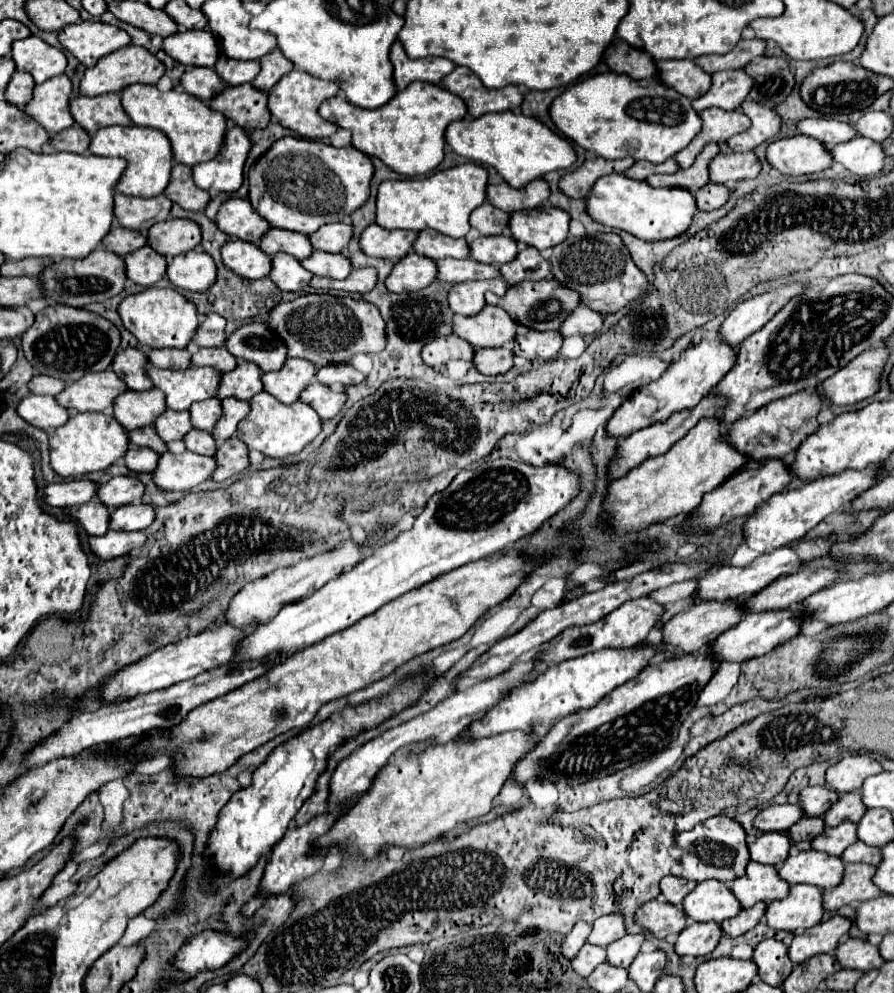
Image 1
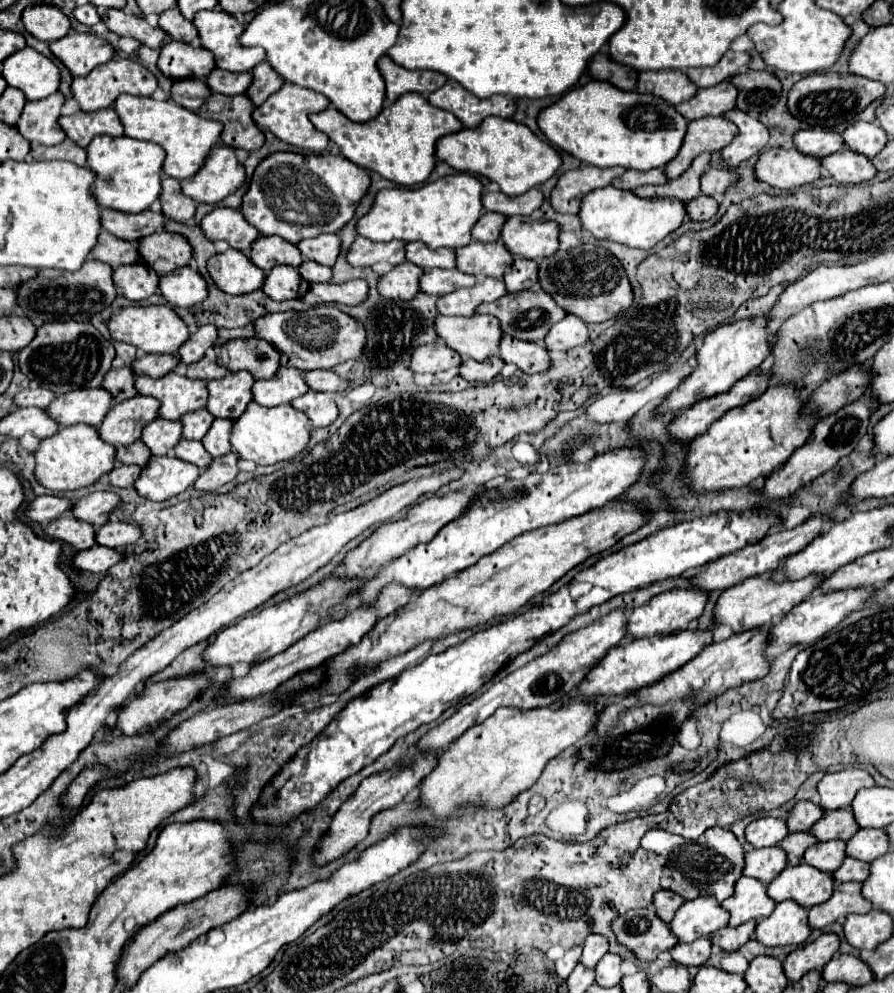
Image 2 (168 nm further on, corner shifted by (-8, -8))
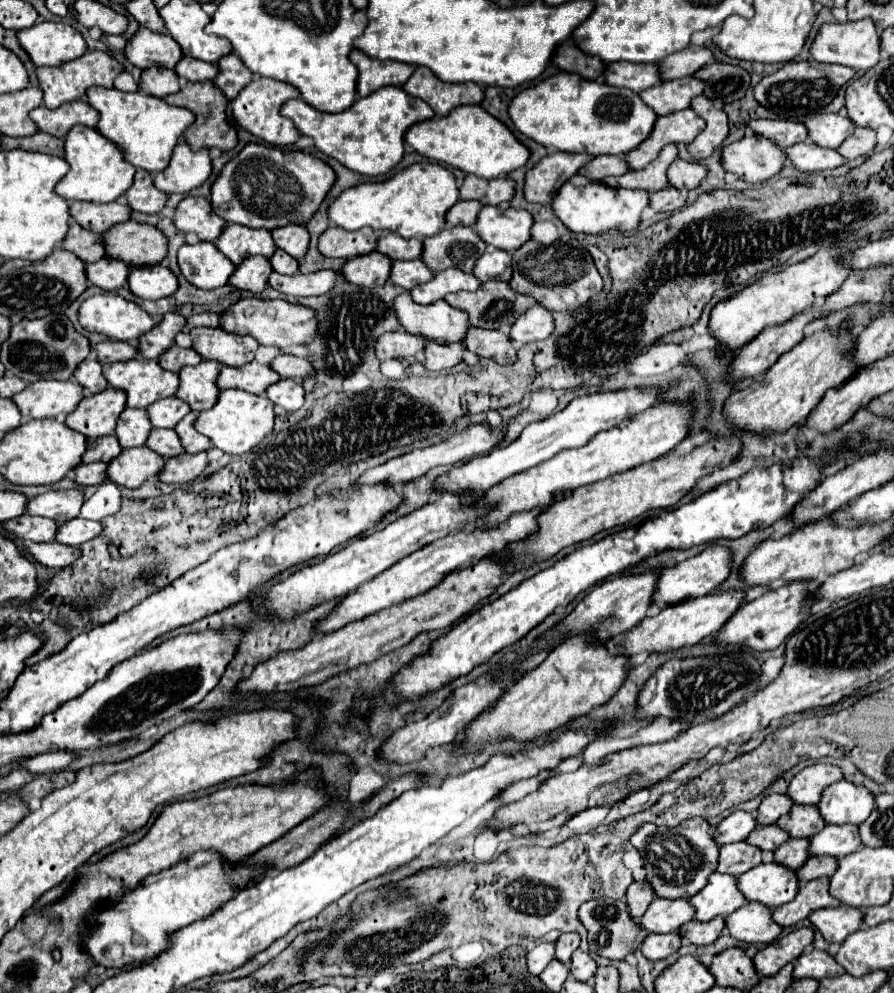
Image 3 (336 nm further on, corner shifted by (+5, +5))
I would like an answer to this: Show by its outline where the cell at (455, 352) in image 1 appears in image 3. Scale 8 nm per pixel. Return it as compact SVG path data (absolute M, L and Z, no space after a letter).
M397 330L397 332L383 334L377 340L375 354L379 360L391 360L391 358L413 360L419 352L423 352L423 344L425 340L421 336L411 336L409 332Z

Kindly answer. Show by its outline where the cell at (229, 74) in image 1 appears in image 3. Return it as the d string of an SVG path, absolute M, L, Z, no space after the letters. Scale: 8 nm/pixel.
M183 58L177 66L175 72L179 78L189 80L189 82L205 82L205 80L213 80L215 72L219 72L217 64L211 62L201 62L201 60L191 60L191 58Z

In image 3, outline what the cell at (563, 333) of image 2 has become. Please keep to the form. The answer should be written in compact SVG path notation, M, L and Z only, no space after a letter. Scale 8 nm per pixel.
M541 304L529 308L517 322L511 326L511 340L515 344L527 344L533 340L545 340L555 330L555 318Z

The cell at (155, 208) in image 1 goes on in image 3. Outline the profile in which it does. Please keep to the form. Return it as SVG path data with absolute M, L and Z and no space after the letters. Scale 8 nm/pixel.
M123 200L109 202L109 204L95 204L95 202L71 202L71 216L91 232L107 232L107 228L127 222L131 218L131 208Z

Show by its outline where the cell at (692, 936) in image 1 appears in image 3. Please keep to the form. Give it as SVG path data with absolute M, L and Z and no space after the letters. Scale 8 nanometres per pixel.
M677 932L673 934L649 934L643 942L641 952L649 960L661 960L671 954L675 954L681 946L681 936Z

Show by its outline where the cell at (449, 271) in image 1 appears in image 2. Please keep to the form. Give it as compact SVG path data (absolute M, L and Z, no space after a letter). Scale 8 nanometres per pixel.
M430 269L420 277L420 289L428 295L446 295L460 287L472 287L474 283L474 277L468 277L458 269Z

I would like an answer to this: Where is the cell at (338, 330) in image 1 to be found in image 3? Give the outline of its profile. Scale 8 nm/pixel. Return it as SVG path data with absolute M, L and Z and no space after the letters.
M243 298L227 308L221 314L221 328L233 334L249 334L261 346L275 346L285 350L295 344L309 344L317 336L319 324L315 320L315 312L301 304L291 304L287 300L259 300L259 298Z

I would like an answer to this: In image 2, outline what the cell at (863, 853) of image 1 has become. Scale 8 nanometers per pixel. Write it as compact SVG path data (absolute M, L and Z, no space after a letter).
M850 857L844 859L844 863L832 873L836 883L848 883L848 881L858 881L862 883L864 877L868 877L868 863L864 861L852 861Z

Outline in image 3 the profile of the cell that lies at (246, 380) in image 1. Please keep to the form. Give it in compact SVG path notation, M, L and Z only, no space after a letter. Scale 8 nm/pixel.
M201 360L197 368L195 366L181 368L181 384L177 396L185 400L191 406L191 410L203 412L213 408L221 392L217 386L219 368L221 364L215 360Z

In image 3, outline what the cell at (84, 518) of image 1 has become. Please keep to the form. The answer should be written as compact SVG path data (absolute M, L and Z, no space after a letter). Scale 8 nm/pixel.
M17 516L5 522L5 528L15 532L19 540L33 540L33 542L53 542L55 540L55 532L59 528L59 524L55 524L55 520L51 518L43 518L43 516Z

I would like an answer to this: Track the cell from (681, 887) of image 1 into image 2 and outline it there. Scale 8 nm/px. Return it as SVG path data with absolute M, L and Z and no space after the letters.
M658 891L658 893L654 895L654 901L652 901L652 905L656 907L656 915L658 915L664 923L670 923L670 921L672 921L676 909L678 909L682 903L684 903L684 899L676 897L676 893L672 893L672 891Z

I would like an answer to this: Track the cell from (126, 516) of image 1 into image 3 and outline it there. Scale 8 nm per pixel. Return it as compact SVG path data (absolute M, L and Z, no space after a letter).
M75 518L75 520L69 520L67 524L59 526L55 540L61 544L69 544L69 546L81 546L83 542L97 538L101 532L103 532L103 526L99 522Z

